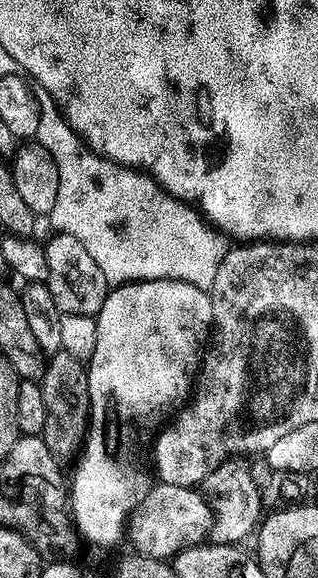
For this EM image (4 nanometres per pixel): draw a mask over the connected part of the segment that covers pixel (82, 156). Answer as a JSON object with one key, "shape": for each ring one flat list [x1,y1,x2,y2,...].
{"shape":[[31,82,31,91,41,112,34,141,57,166,57,200,53,200,53,212,49,215,49,222,55,225,54,229,81,240,85,252,89,252,97,268,105,272,108,287,168,278,210,291,213,276,217,276,217,268,221,268,221,260,225,260,229,249,228,235,216,229,195,207,164,190,151,175,130,170,127,166,94,154,63,119,53,96,49,96,49,92,45,92,45,88,36,82]]}

